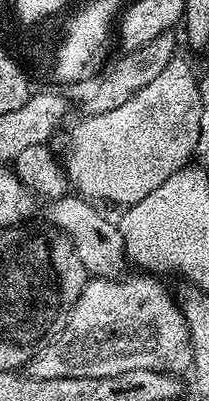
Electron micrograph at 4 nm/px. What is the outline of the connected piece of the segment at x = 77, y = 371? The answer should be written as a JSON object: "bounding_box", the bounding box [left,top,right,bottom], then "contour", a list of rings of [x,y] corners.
{"bounding_box":[26,273,191,379],"contour":[[[151,273],[128,274],[117,279],[88,278],[81,297],[67,314],[63,330],[31,358],[26,374],[42,379],[53,377],[113,377],[113,373],[125,373],[129,369],[153,369],[167,371],[170,375],[186,372],[191,365],[191,342],[185,317],[181,313],[176,296],[167,292],[161,280]]]}

